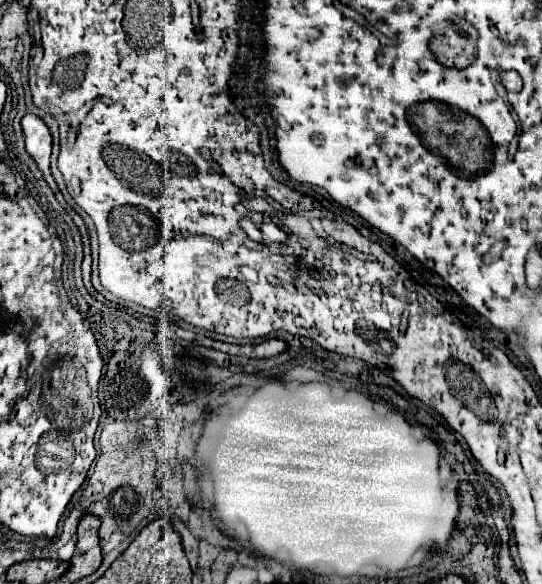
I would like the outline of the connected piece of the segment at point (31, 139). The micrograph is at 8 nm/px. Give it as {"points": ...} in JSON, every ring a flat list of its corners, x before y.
{"points":[[27,113,21,119,21,127,23,127,23,133,25,133,25,145,27,145,29,155,39,165,39,169,45,175,45,181,49,183,49,187,55,193,59,193,59,189,57,189,57,185,53,181,51,169,49,169,49,157,51,157,51,133,49,133,49,127,39,117,35,117,31,113]]}

